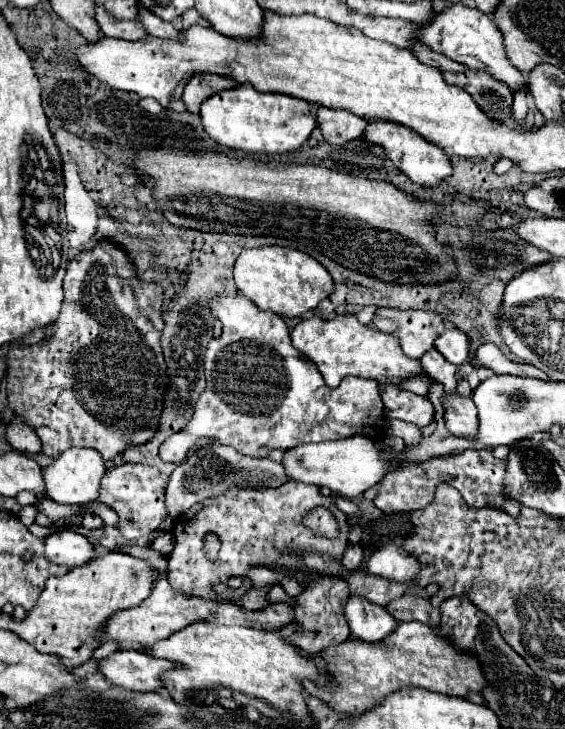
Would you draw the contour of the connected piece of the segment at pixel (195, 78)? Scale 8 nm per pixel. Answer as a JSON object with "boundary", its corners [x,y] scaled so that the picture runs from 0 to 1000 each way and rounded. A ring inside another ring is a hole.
{"boundary":[[[347,100],[336,106],[336,111],[326,122],[322,139],[329,141],[336,155],[350,155],[358,136],[368,136],[372,130],[379,130],[379,125],[407,122],[418,117],[421,114],[411,106],[393,106],[393,103],[379,103],[379,100]]]}

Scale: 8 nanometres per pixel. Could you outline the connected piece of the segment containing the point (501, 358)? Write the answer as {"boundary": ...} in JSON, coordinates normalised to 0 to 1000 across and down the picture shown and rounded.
{"boundary":[[[871,471],[850,473],[850,476],[842,479],[839,490],[835,490],[835,498],[839,498],[846,506],[860,506],[860,509],[878,512],[878,514],[899,512],[899,514],[927,514],[927,517],[959,517],[959,520],[970,520],[970,517],[963,514],[963,509],[956,509],[952,503],[903,495],[903,492],[899,492],[878,473],[871,473]]]}

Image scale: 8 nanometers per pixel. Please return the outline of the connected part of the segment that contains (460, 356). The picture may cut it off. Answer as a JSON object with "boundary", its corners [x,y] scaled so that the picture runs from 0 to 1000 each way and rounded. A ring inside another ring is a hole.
{"boundary":[[[789,451],[772,471],[772,479],[807,503],[832,495],[832,468],[828,462],[811,451]]]}

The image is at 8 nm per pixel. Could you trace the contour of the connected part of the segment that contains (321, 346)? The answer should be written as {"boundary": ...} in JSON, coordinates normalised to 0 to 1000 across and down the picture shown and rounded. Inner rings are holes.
{"boundary":[[[549,432],[535,438],[517,451],[513,460],[517,460],[517,473],[527,481],[535,481],[542,490],[549,490],[549,495],[559,498],[577,528],[584,531],[598,531],[602,523],[616,514],[676,523],[683,517],[690,520],[729,517],[740,509],[754,512],[740,492],[726,492],[722,487],[712,484],[708,471],[704,465],[697,465],[697,460],[655,451],[634,443],[627,432],[595,432],[591,438],[570,438],[566,432]]]}

